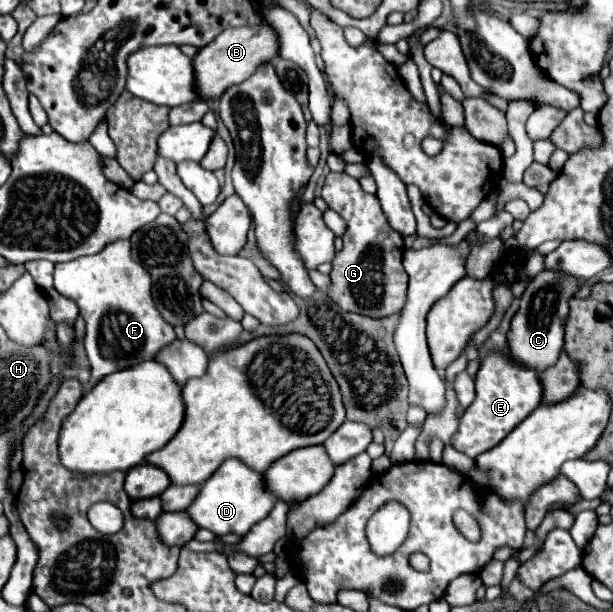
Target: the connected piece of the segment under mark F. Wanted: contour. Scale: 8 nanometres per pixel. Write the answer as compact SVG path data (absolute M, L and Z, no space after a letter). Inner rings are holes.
M128 240L110 242L110 244L104 246L102 252L98 252L94 256L80 256L76 260L56 264L54 278L58 278L58 284L54 284L54 288L62 296L68 296L68 298L76 300L76 304L80 308L80 314L86 320L84 344L86 344L88 360L92 364L90 386L94 386L102 376L108 376L112 372L130 368L130 366L140 364L144 360L152 360L160 348L164 348L166 344L172 344L176 340L174 328L166 320L162 320L160 312L154 306L150 274L144 266L140 266L136 260L132 260Z

